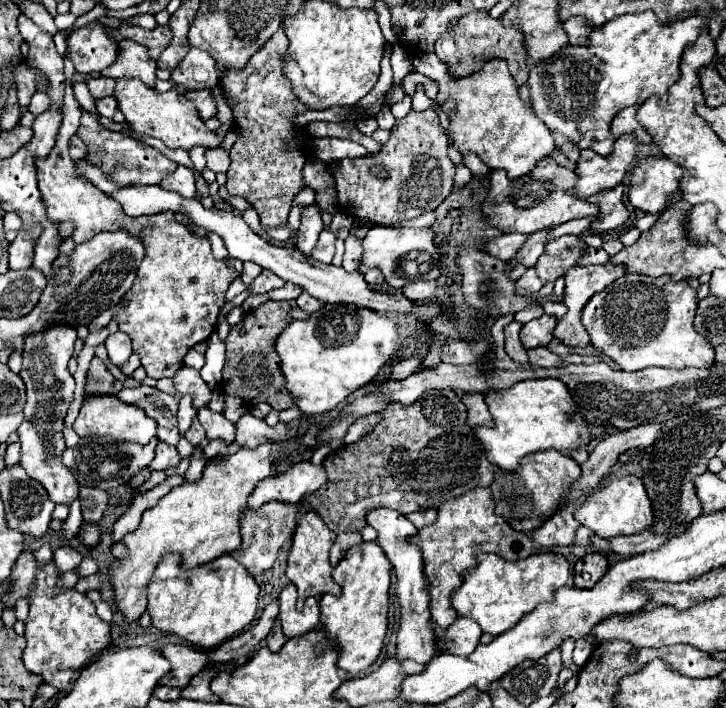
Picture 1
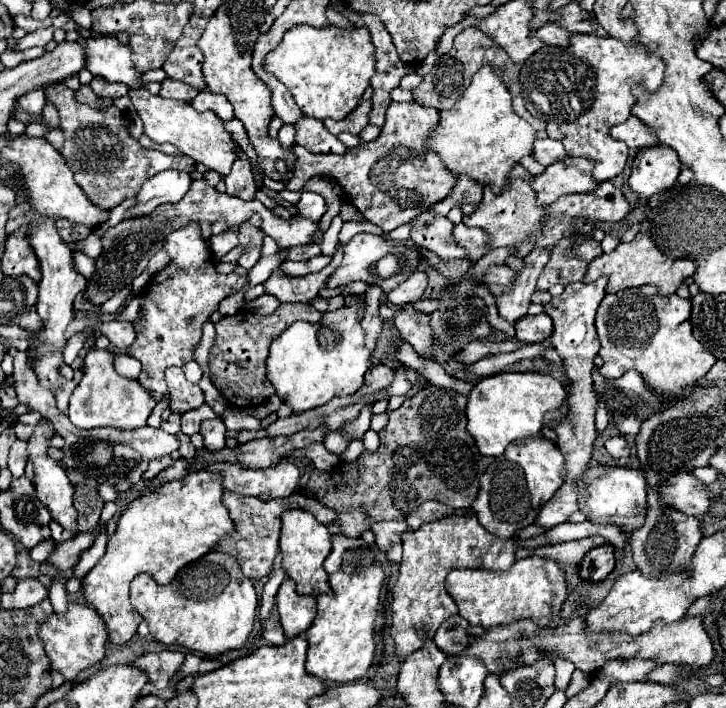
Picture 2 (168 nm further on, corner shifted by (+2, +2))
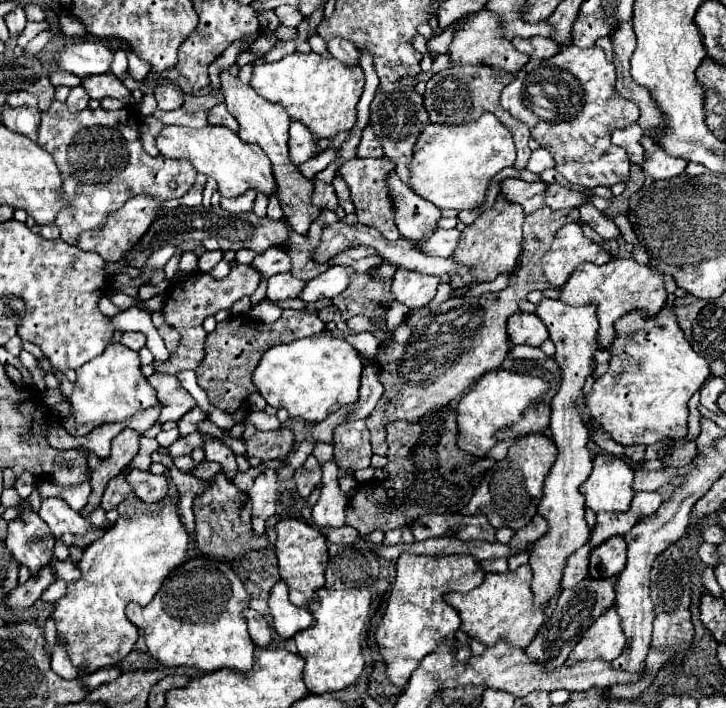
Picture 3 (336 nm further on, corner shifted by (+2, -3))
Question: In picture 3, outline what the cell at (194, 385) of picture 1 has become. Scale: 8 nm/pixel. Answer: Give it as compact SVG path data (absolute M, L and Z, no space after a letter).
M150 375L148 383L156 389L158 401L164 405L164 409L158 417L158 423L178 421L184 413L188 413L192 407L196 407L196 401L180 385L176 375Z

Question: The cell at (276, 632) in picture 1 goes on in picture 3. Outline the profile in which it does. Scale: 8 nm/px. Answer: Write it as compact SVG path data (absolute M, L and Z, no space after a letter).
M254 609L246 611L246 621L248 621L248 629L254 645L260 649L266 649L272 643L272 627L268 625L268 621Z

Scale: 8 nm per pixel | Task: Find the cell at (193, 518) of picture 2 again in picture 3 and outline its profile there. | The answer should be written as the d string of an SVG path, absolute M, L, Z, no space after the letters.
M170 503L160 507L158 511L134 511L130 515L120 517L98 541L86 547L84 557L78 561L82 569L82 577L78 581L68 583L68 593L54 605L54 619L58 635L62 635L68 643L68 655L74 667L86 667L86 673L94 673L102 667L110 667L122 661L138 641L138 627L128 621L124 609L130 601L138 605L146 605L162 587L164 579L186 561L190 549L190 533L182 525L178 515L178 503Z

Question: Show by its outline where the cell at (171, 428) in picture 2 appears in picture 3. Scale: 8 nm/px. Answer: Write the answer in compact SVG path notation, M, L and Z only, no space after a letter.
M174 427L174 429L170 429L170 431L160 431L160 433L156 435L156 441L158 441L162 447L168 447L168 445L172 445L178 437L180 437L180 433L178 433L178 429Z

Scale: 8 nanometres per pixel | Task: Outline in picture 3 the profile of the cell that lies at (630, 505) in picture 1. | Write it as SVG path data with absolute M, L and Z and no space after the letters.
M610 453L594 459L594 469L584 481L580 493L586 497L586 507L594 513L602 511L626 511L630 509L634 489L634 471L620 457Z

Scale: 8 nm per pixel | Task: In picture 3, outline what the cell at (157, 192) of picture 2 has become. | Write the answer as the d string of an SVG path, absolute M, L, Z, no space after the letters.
M146 195L132 197L130 201L124 203L122 209L118 209L106 219L106 225L102 229L82 233L78 239L78 247L84 251L98 253L104 261L118 261L124 255L124 251L128 251L130 245L142 237L142 233L146 233L148 225L152 225L152 221L160 211L162 211L162 201L154 201L154 197L146 197Z

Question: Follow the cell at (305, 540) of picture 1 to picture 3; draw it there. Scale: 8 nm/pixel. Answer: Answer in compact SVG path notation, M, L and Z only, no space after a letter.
M294 517L280 519L274 529L278 535L276 539L278 569L280 577L290 585L290 601L296 607L308 607L312 601L316 601L318 589L324 587L324 571L328 565L328 541L312 525Z

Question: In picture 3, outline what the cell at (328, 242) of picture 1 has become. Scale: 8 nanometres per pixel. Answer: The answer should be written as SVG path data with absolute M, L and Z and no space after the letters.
M268 249L266 253L258 255L254 261L252 261L252 267L258 269L264 277L270 277L270 275L276 275L276 273L286 273L290 271L292 267L292 261L288 257L288 253L284 253L282 249Z

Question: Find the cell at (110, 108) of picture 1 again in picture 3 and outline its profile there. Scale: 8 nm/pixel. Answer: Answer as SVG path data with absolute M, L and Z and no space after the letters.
M74 87L74 89L70 91L68 99L66 99L66 105L68 105L68 109L70 109L72 113L78 113L78 111L82 111L82 109L88 107L88 101L90 101L88 93L86 93L82 87Z

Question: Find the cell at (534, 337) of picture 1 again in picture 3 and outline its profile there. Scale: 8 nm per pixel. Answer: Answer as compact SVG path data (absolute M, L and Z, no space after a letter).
M518 311L508 319L508 337L512 345L540 347L548 339L548 329L536 315Z

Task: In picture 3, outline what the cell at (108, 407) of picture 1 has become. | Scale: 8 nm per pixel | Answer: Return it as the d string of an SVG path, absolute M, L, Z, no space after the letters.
M110 343L104 353L82 367L76 369L78 379L74 383L74 393L70 397L74 409L74 421L78 425L86 423L114 423L134 417L142 409L158 405L154 389L148 385L146 377L140 373L138 353L126 349L120 343Z

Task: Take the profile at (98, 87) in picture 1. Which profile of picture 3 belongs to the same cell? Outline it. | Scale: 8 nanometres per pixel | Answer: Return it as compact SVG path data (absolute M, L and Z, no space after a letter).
M93 75L88 79L82 79L82 87L92 99L104 99L104 97L114 97L120 99L124 105L134 105L132 93L122 85L122 81L116 75Z

